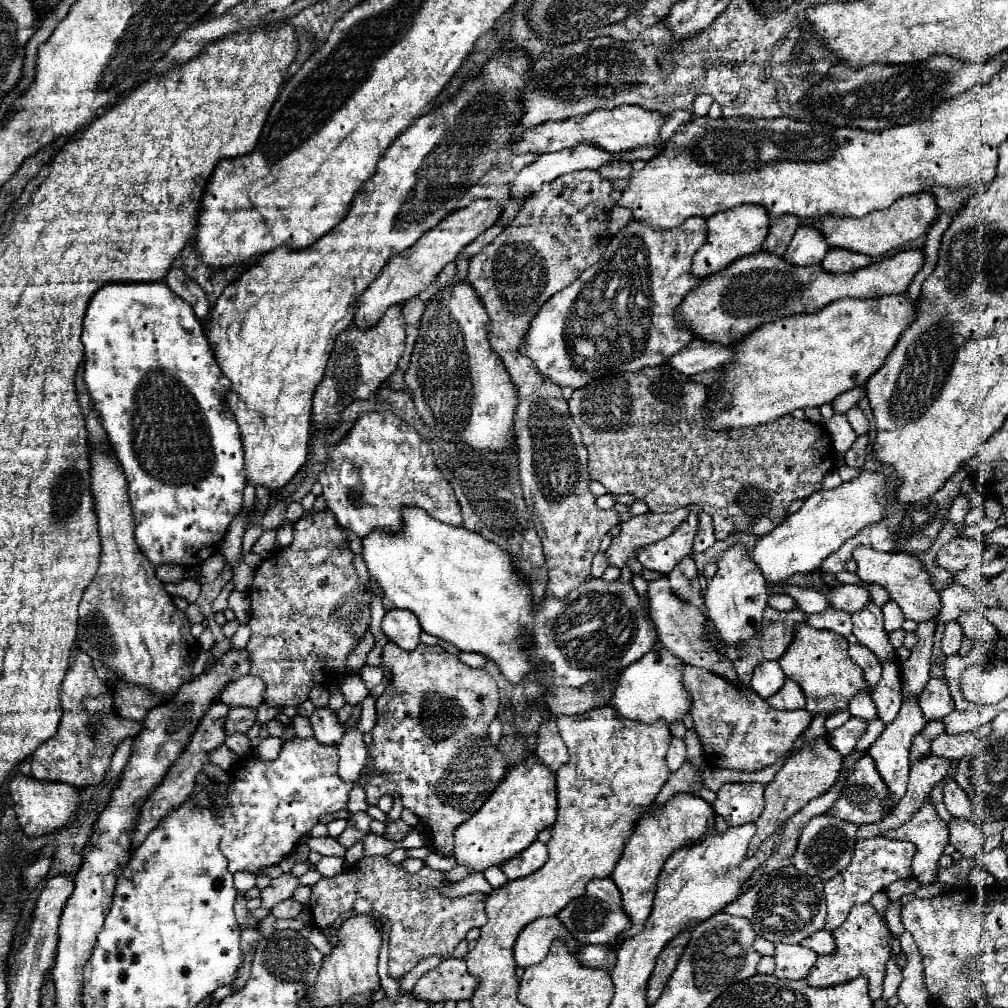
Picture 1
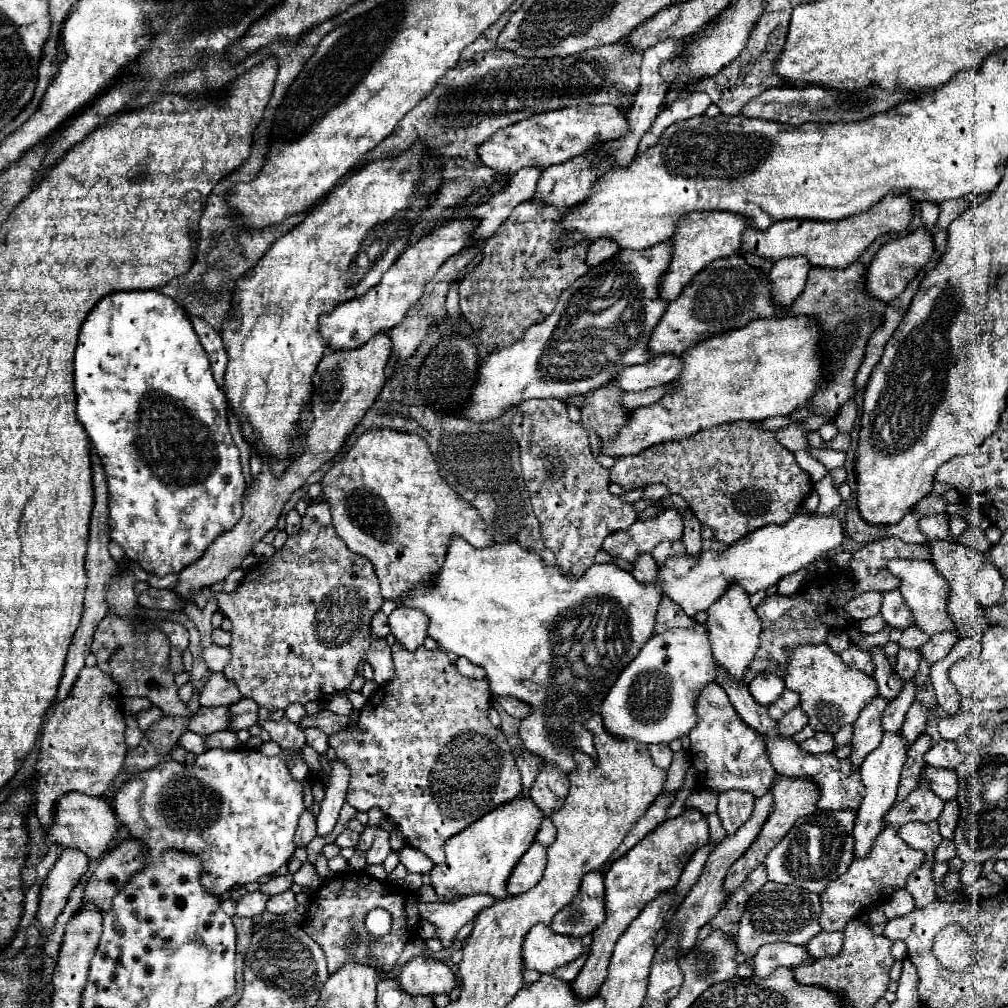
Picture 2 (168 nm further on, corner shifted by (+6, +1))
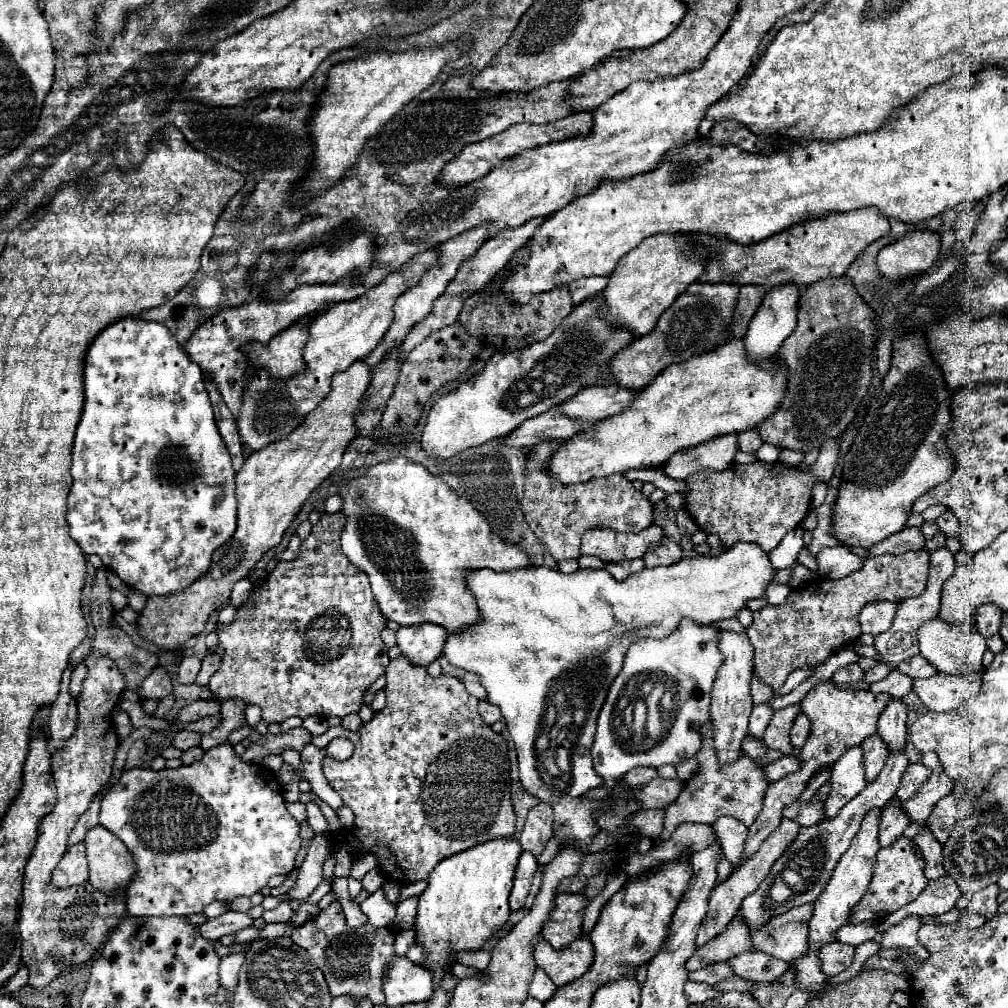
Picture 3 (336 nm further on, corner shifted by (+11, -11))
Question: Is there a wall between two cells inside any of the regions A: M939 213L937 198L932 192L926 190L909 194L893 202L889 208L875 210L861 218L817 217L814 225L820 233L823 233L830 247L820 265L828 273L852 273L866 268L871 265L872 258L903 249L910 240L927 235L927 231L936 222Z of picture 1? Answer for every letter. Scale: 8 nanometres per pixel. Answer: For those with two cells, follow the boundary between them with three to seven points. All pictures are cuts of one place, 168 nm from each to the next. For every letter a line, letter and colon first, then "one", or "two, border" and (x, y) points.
A: two, border (830, 247), (840, 246), (872, 257)

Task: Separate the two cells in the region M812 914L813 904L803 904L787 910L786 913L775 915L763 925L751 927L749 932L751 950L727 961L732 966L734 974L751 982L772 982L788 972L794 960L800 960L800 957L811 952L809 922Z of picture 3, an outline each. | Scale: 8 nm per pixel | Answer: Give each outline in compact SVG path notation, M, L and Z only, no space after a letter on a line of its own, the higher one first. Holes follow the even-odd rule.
M803 904L775 915L763 925L751 927L751 950L787 960L789 964L807 956L811 952L809 922L812 914L813 904Z
M753 950L745 951L741 956L732 957L727 962L732 966L734 974L751 982L775 981L791 967L787 960Z

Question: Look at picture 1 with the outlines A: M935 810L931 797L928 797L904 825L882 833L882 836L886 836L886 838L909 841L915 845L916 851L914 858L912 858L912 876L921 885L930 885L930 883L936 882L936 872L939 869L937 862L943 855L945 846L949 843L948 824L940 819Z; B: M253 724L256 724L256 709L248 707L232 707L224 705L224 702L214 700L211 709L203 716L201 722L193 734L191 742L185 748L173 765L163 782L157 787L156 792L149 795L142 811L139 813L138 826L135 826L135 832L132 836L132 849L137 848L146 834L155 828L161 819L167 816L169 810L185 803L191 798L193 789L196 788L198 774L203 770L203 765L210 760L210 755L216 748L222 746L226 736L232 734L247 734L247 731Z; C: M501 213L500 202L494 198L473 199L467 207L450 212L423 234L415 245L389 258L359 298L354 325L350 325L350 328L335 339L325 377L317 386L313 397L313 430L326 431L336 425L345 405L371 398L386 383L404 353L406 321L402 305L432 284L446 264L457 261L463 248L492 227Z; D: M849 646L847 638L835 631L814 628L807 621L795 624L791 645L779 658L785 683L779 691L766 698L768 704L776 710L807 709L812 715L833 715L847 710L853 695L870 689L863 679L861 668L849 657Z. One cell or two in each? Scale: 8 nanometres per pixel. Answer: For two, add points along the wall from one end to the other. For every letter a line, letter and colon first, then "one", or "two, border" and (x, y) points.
A: one
B: two, border (231, 706), (223, 722), (223, 730), (227, 735)
C: two, border (401, 305), (399, 303), (393, 304), (373, 325), (365, 328), (354, 325)
D: two, border (786, 678), (792, 679), (802, 689), (805, 698), (805, 708)

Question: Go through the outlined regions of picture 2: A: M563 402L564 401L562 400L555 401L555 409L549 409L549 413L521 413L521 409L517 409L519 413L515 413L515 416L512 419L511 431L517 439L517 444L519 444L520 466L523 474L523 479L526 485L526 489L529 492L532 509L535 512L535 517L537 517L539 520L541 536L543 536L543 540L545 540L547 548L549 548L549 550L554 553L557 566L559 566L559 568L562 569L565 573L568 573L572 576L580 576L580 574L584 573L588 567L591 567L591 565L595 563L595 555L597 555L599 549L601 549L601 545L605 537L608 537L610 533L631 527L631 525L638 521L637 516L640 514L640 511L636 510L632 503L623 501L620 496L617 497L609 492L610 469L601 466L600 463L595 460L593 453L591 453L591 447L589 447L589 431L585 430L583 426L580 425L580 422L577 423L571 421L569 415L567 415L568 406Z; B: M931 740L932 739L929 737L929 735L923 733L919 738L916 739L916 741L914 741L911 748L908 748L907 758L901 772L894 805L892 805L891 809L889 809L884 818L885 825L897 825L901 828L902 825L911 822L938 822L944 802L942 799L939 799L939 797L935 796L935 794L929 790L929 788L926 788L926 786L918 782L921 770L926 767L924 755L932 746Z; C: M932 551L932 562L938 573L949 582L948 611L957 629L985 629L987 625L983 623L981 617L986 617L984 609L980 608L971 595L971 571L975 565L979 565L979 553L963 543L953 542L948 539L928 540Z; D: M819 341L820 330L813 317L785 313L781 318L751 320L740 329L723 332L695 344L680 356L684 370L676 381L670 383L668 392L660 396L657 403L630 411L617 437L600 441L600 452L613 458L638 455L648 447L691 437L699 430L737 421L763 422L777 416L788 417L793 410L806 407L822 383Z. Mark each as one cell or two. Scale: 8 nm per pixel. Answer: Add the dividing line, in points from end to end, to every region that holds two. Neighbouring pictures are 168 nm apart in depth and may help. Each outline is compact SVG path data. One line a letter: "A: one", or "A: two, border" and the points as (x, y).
A: one
B: two, border (919, 783), (903, 800), (894, 804)
C: one
D: one

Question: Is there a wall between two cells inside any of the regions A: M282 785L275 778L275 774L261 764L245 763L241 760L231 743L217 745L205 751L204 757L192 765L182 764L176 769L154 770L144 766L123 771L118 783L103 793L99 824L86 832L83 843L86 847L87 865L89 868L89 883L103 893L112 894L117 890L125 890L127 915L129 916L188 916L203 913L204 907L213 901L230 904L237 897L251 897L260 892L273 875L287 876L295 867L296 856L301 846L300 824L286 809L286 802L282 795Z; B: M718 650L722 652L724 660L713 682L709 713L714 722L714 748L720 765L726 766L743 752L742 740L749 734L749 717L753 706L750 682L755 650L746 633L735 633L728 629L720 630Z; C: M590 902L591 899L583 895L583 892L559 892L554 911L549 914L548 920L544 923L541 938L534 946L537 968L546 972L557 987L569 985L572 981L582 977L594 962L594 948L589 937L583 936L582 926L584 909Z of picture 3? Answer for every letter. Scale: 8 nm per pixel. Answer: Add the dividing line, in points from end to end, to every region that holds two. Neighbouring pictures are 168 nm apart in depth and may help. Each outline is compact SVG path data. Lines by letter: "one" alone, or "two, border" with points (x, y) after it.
A: two, border (99, 824), (111, 831), (123, 843), (135, 865), (135, 872), (126, 884), (125, 889)
B: one
C: two, border (583, 936), (577, 938), (564, 948), (558, 949), (543, 937), (541, 938)

